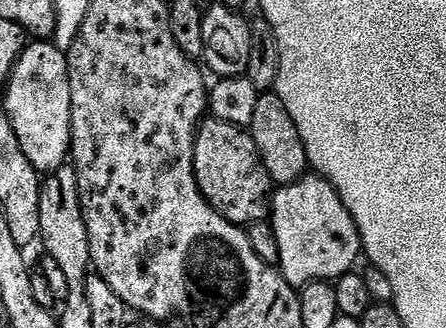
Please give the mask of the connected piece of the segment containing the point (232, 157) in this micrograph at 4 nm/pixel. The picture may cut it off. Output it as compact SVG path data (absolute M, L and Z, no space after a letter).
M210 115L204 116L203 122L199 125L199 136L195 138L193 171L201 195L229 223L246 227L270 218L273 184L269 172L265 169L265 163L262 162L261 155L258 153L257 144L246 128L218 121L216 117Z

